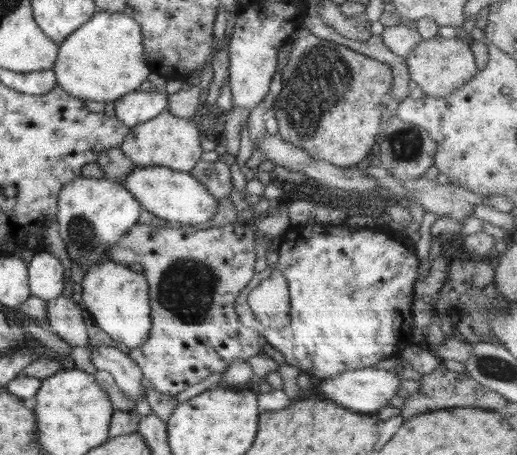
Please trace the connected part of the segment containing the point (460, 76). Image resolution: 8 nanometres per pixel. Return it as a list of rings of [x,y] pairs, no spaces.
[[[439,34],[431,39],[423,39],[417,44],[406,57],[406,62],[409,77],[417,82],[426,95],[433,96],[432,98],[448,96],[479,71],[468,41],[458,37],[446,39]]]

